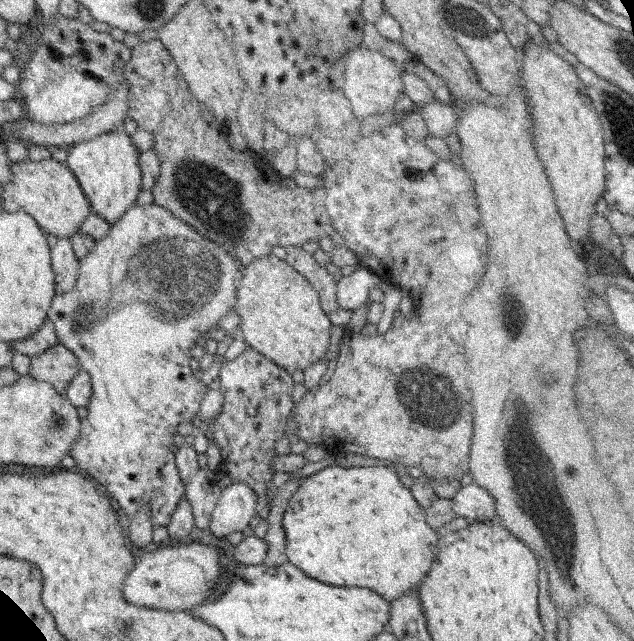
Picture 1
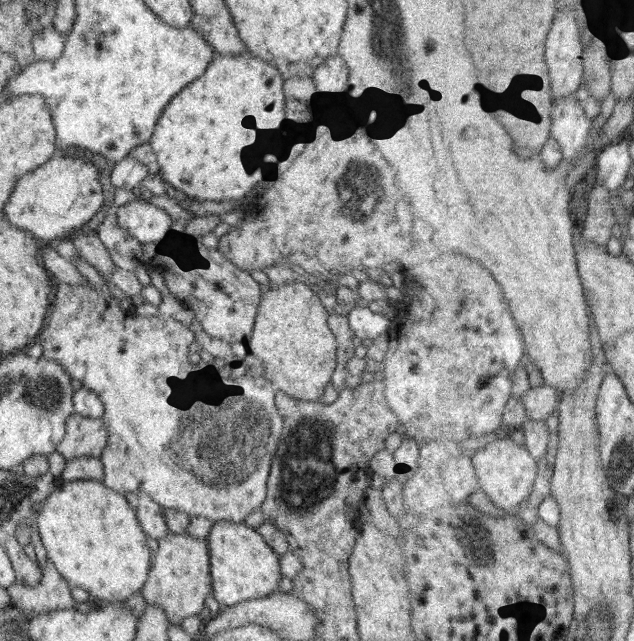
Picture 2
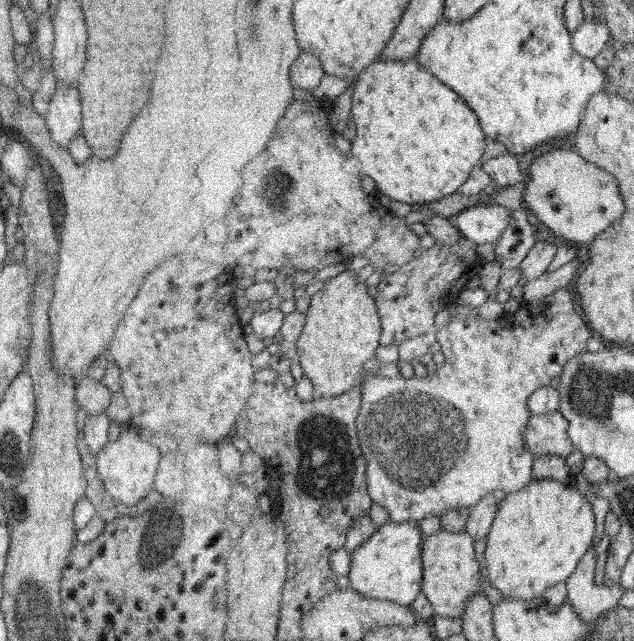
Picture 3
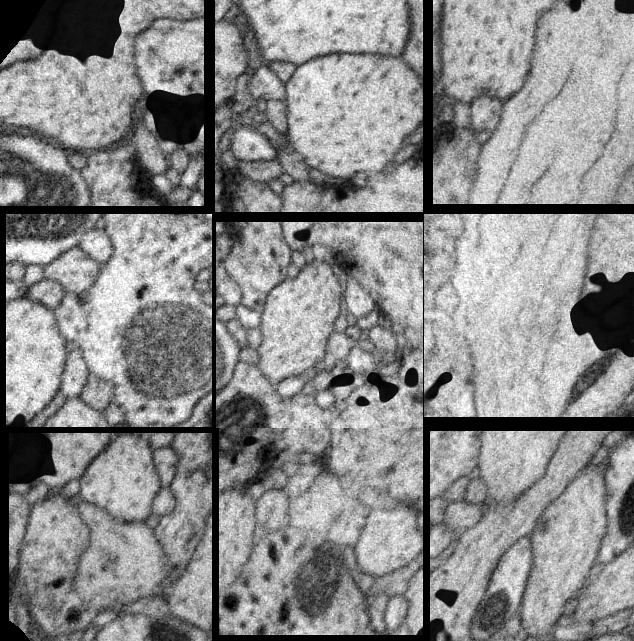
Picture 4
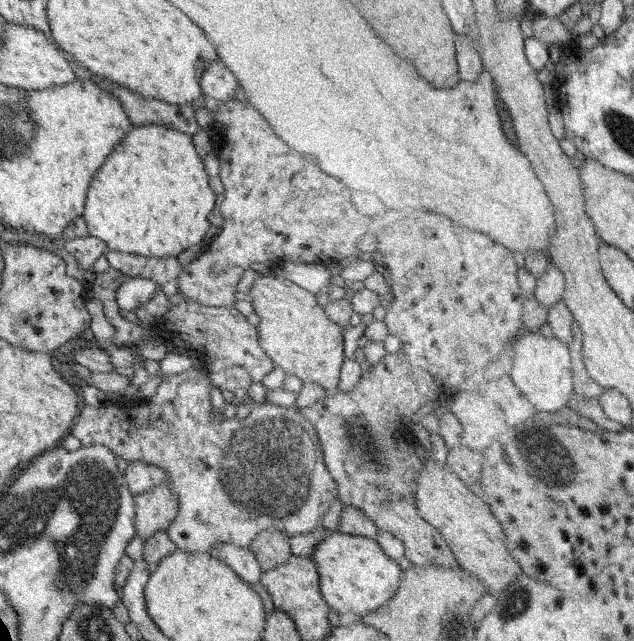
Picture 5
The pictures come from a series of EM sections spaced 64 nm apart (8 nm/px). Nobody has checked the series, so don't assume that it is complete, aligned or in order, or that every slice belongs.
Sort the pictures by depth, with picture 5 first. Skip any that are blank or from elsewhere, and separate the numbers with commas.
5, 4, 3, 2, 1

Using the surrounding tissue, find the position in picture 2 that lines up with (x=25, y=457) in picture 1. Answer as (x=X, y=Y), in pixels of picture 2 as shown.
(x=2, y=385)

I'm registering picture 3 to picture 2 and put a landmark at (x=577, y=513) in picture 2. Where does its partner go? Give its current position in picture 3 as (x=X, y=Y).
(x=56, y=513)

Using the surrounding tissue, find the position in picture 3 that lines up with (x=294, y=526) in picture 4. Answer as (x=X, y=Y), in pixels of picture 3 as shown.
(x=212, y=508)

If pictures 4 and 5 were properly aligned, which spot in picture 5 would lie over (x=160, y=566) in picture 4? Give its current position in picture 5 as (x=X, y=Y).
(x=445, y=583)

